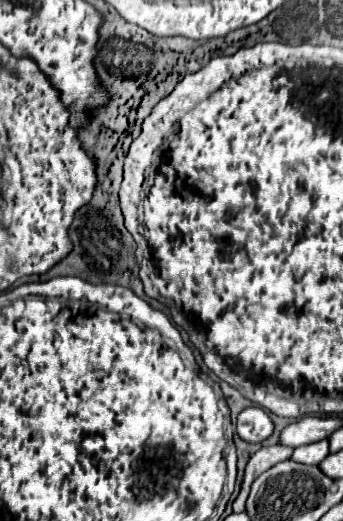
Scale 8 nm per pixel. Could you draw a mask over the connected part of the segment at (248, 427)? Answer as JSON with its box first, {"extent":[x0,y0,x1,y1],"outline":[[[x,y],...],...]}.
{"extent":[236,406,274,442],"outline":[[[250,406],[238,414],[236,432],[246,442],[264,442],[274,432],[274,424],[262,408]]]}

